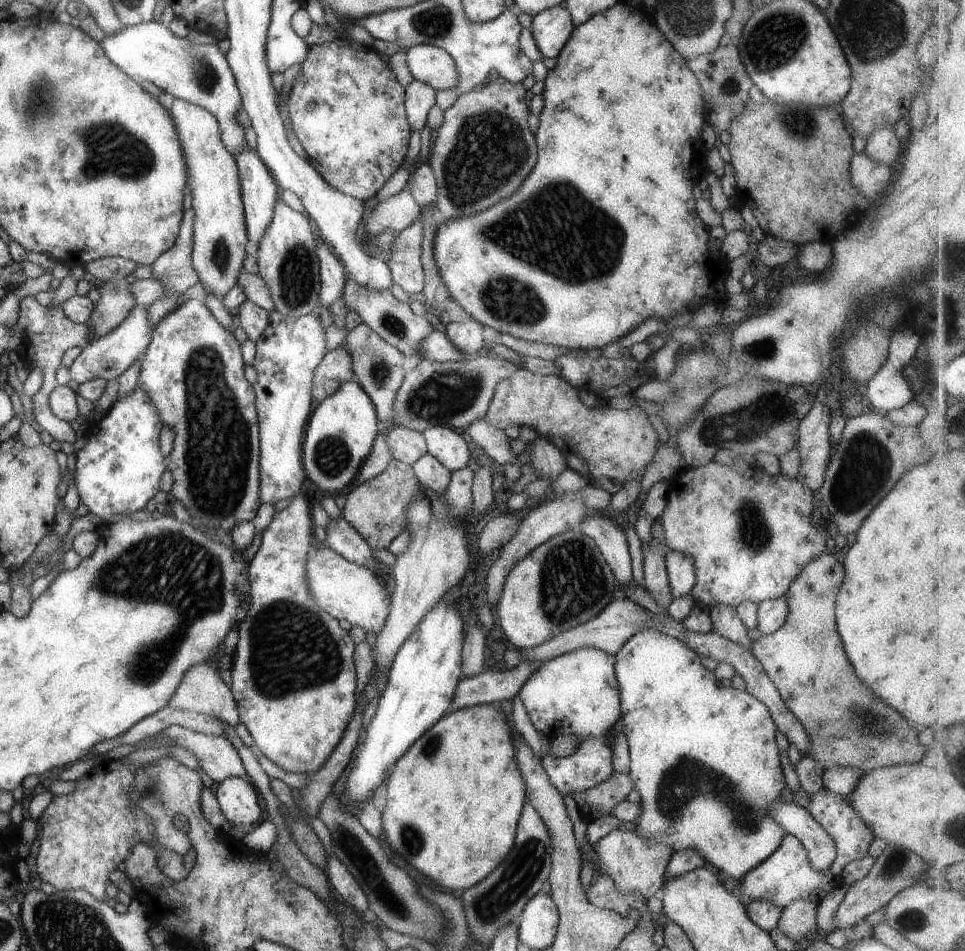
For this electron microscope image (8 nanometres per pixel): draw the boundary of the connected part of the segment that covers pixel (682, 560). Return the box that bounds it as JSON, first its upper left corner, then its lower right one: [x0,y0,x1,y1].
[665,550,697,598]

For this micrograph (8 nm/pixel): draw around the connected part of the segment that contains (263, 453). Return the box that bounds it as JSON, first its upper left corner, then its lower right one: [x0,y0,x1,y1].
[252,309,328,505]

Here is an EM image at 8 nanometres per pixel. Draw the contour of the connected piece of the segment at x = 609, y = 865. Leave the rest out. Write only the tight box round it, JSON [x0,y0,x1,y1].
[594,829,674,902]

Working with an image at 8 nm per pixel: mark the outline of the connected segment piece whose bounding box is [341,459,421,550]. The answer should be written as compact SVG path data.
M392 459L384 472L366 482L355 483L345 492L347 497L341 516L367 540L372 549L388 549L392 540L404 532L407 506L411 498L417 495L420 485L414 469L408 463Z

